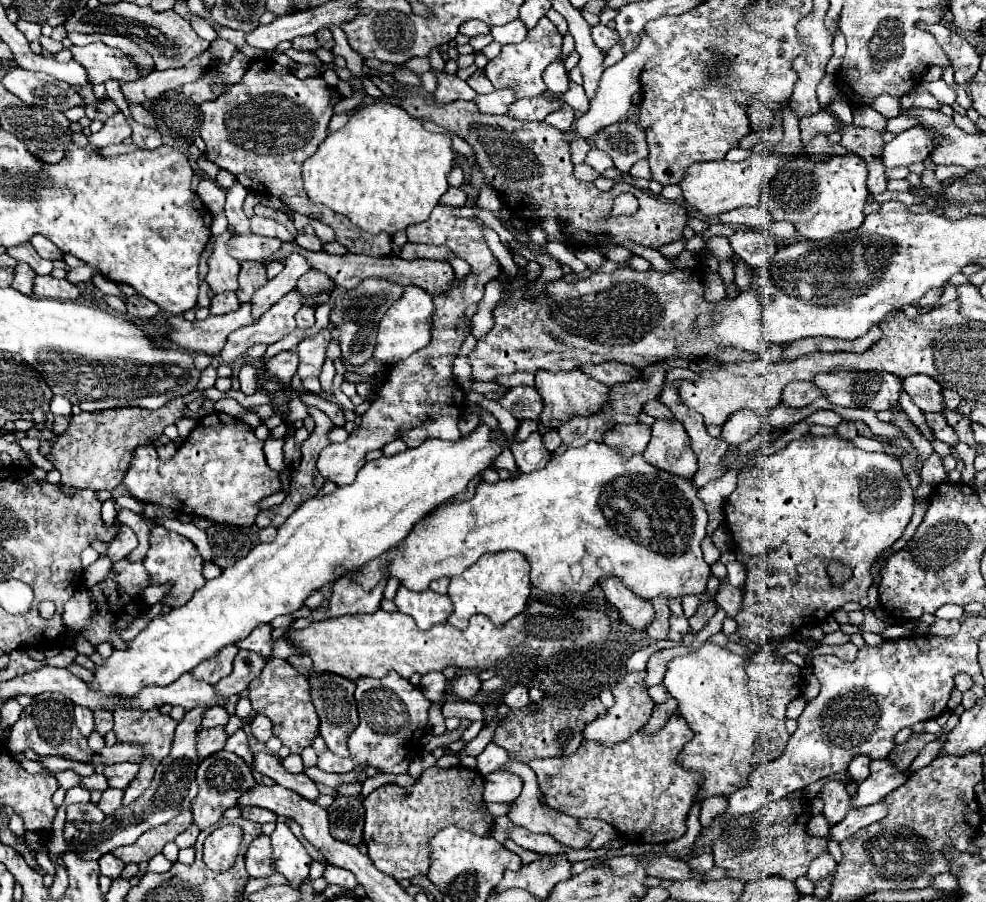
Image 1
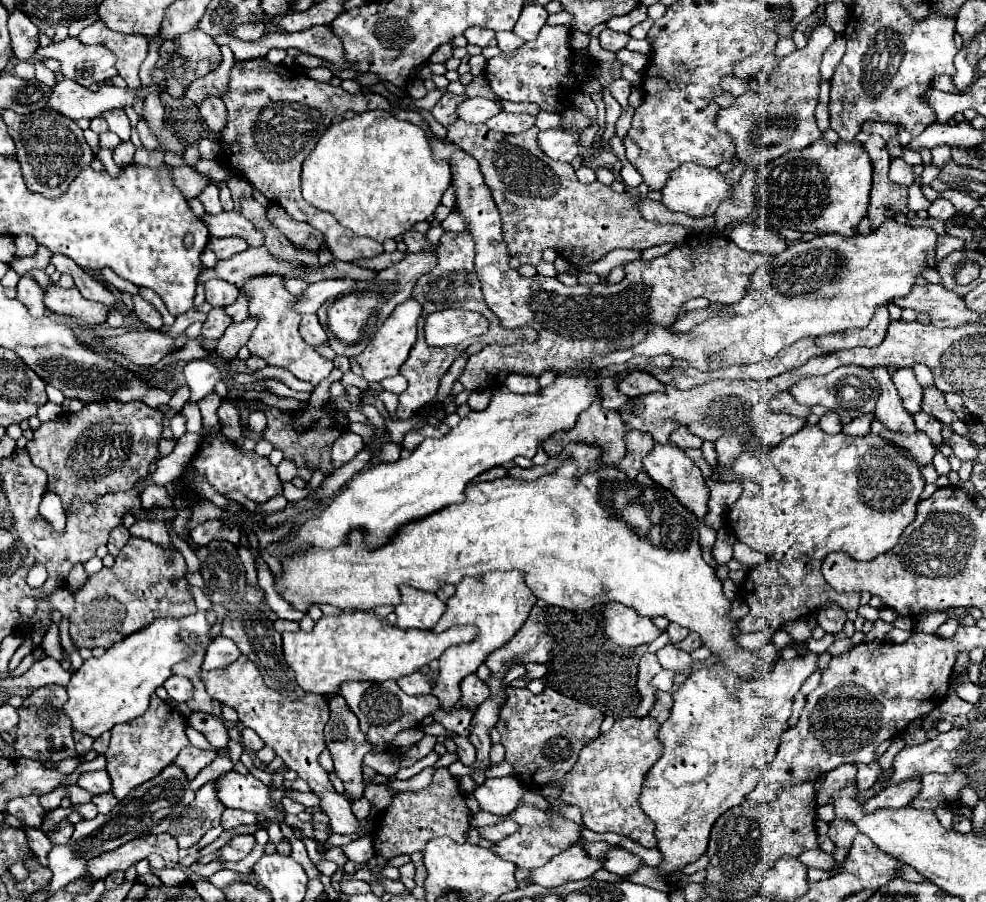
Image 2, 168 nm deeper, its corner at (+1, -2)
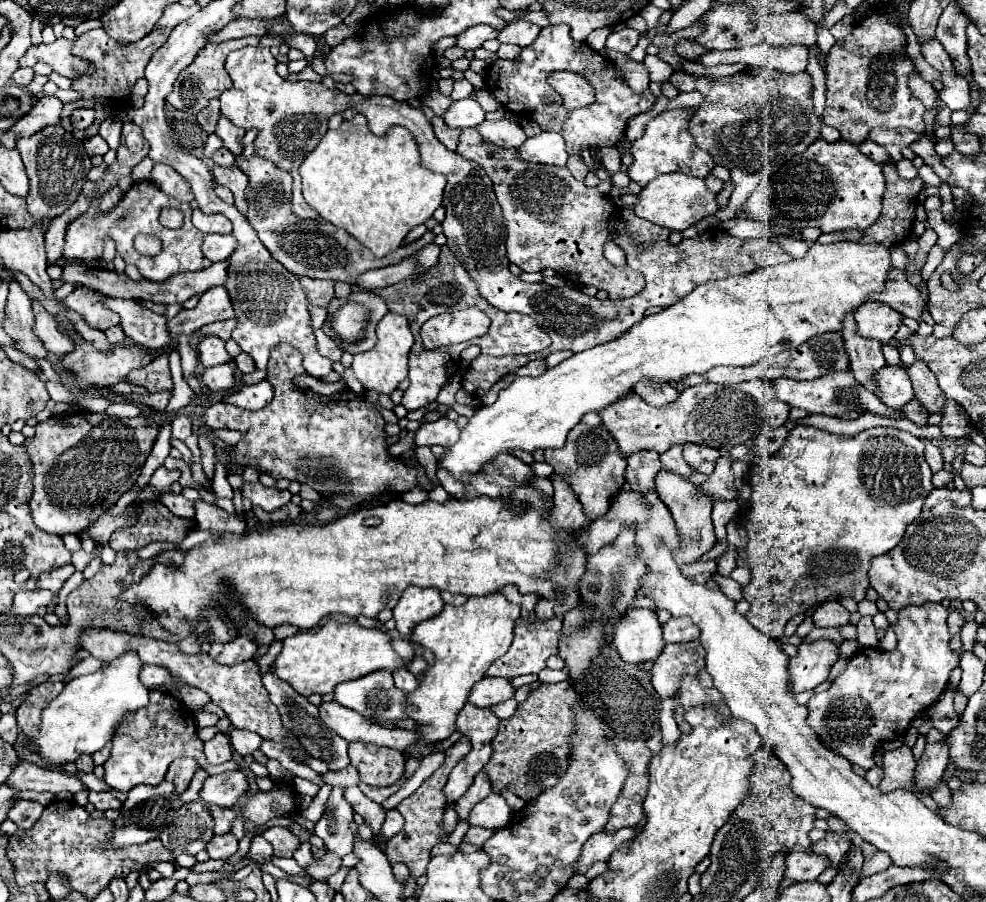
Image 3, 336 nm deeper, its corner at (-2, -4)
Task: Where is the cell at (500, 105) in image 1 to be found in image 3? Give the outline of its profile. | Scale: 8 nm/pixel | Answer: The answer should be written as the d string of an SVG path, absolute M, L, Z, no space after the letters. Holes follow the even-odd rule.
M464 98L458 102L452 102L448 106L448 110L442 114L442 120L450 126L450 128L474 128L484 120L484 110L480 108L480 104L472 98Z

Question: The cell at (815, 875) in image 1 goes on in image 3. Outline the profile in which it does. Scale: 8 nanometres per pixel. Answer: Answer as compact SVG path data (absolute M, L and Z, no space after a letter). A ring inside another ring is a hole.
M828 830L826 832L826 838L822 842L816 842L812 846L812 850L816 854L820 854L820 856L826 856L832 862L832 866L838 866L850 846L852 844L850 844L850 840L844 834L836 834L836 832L830 832Z

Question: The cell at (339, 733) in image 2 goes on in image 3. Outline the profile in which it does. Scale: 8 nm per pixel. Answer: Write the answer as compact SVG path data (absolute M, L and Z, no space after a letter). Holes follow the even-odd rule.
M358 786L346 788L344 796L346 796L346 800L352 804L354 812L358 812L358 814L364 818L364 822L372 828L372 840L376 840L376 838L380 836L380 828L382 828L384 818L386 818L384 808L382 808L380 804L372 802L372 800L368 800Z

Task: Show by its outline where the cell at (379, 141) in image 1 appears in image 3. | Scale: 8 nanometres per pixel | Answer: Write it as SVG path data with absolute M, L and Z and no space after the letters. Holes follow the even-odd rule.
M356 114L352 120L344 120L336 130L328 130L320 144L302 162L300 176L306 202L324 220L348 230L348 234L352 234L378 258L396 250L400 240L404 240L414 226L424 224L434 214L434 210L442 204L442 192L446 186L446 178L442 174L432 174L418 164L418 146L406 128L394 126L384 136L376 136L368 130L362 114Z

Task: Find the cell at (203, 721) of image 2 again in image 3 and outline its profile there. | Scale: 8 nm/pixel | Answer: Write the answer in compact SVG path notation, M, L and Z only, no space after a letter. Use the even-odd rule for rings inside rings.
M216 734L212 740L204 742L204 754L210 764L224 764L232 758L230 742L224 734Z

